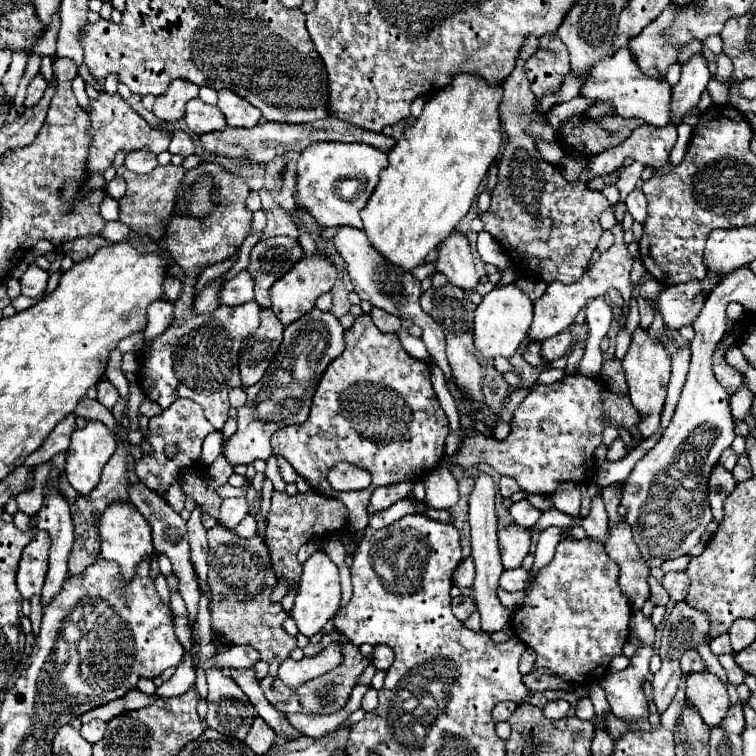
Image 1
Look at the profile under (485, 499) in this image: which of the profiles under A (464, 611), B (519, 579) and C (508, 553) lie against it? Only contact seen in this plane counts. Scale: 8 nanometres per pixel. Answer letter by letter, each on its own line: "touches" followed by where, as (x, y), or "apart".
A: touches (474, 602)
B: touches (499, 577)
C: touches (499, 551)

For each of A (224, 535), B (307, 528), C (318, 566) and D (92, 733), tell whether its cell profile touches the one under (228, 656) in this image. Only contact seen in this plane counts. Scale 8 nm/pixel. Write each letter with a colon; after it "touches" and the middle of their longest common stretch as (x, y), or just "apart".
A: touches (249, 646)
B: apart
C: apart
D: apart

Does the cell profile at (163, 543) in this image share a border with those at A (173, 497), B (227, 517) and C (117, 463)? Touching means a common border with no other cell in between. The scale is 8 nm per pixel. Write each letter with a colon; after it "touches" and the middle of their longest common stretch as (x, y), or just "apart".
A: touches (169, 504)
B: apart
C: touches (128, 492)

